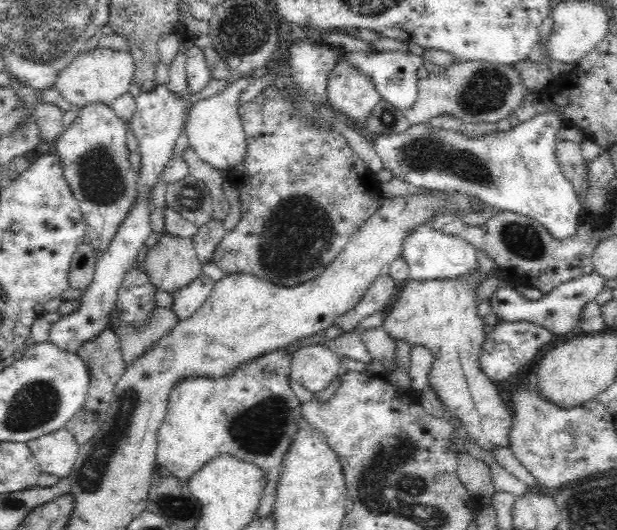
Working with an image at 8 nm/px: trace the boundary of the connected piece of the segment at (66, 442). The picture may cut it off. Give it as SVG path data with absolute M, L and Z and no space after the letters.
M65 427L31 439L27 445L41 470L56 475L59 479L71 474L80 447Z

